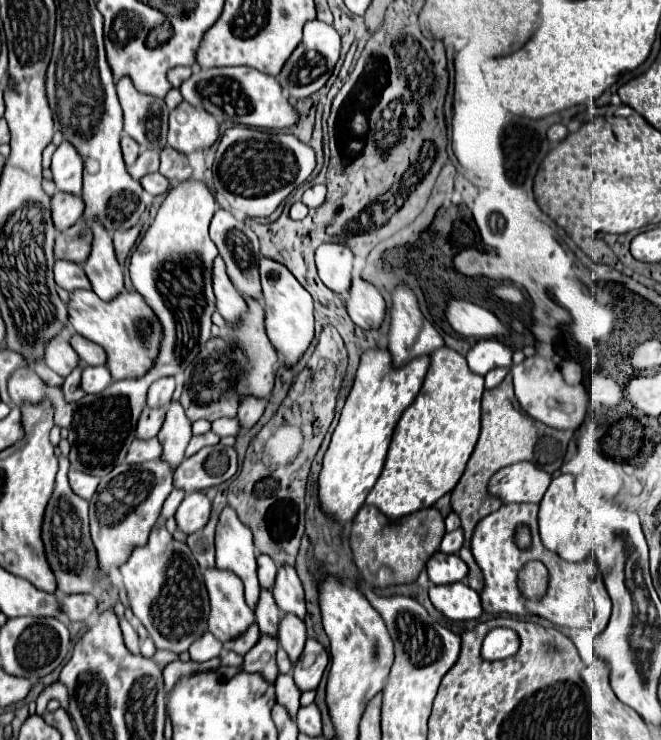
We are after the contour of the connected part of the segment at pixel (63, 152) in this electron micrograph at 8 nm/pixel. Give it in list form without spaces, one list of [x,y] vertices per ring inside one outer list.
[[[63,142],[51,160],[51,172],[53,172],[53,182],[57,190],[79,196],[81,194],[81,172],[83,172],[83,162],[77,154],[77,150],[69,144]]]

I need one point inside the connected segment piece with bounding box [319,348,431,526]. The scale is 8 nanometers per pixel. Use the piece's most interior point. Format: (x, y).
(380, 393)

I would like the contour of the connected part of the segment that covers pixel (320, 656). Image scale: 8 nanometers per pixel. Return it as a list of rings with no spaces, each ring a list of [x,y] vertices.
[[[307,638],[305,642],[305,648],[299,656],[299,660],[295,662],[295,684],[301,692],[305,690],[315,690],[321,682],[321,676],[325,672],[325,666],[329,662],[329,656],[325,652],[325,648],[313,640],[313,638]]]

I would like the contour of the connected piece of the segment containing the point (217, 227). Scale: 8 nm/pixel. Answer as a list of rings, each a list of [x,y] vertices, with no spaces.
[[[219,208],[213,214],[211,220],[211,240],[217,244],[219,254],[223,256],[225,264],[227,264],[227,274],[231,278],[231,282],[235,284],[235,288],[251,298],[261,298],[261,284],[259,284],[259,258],[261,258],[261,250],[259,250],[259,240],[257,236],[253,236],[251,228],[247,228],[243,222],[239,222],[229,210]]]

